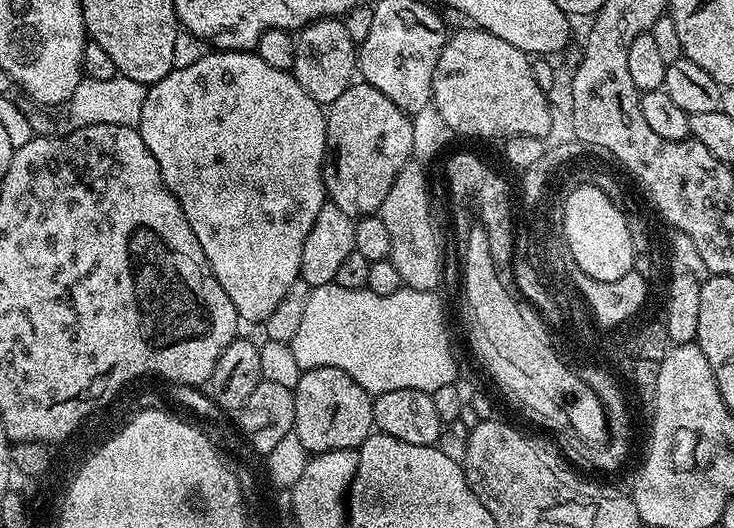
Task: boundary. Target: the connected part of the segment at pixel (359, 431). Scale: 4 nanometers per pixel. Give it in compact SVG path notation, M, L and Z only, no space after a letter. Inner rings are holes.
M322 366L301 371L300 380L294 389L294 431L309 454L343 448L359 449L365 438L374 432L372 402L373 397L370 393L362 390L362 386L358 386L358 382L342 370Z

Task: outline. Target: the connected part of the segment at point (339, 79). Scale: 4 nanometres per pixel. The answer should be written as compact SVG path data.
M329 18L315 20L299 29L294 50L292 77L322 106L331 106L335 100L342 98L346 90L358 76L358 46L346 31L343 19Z

